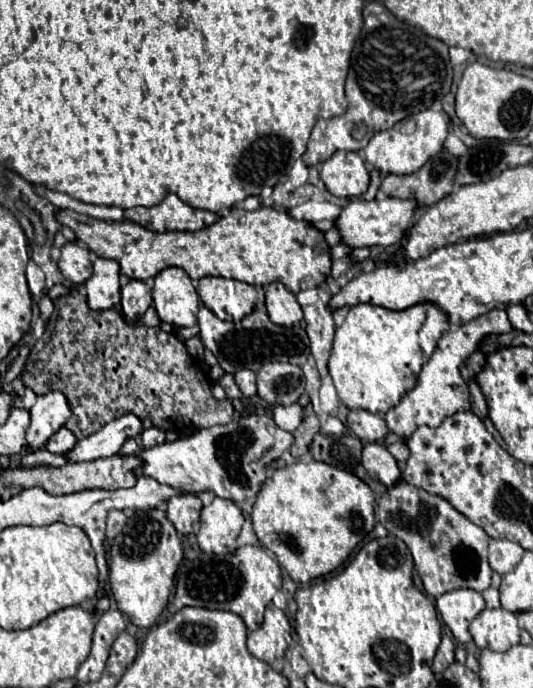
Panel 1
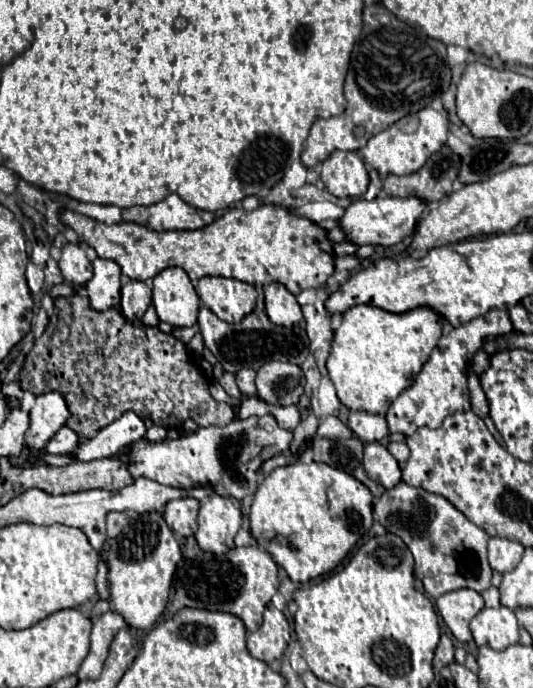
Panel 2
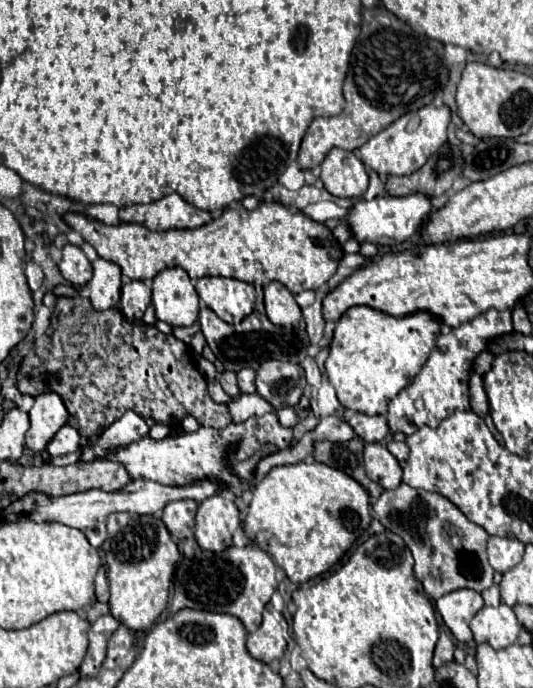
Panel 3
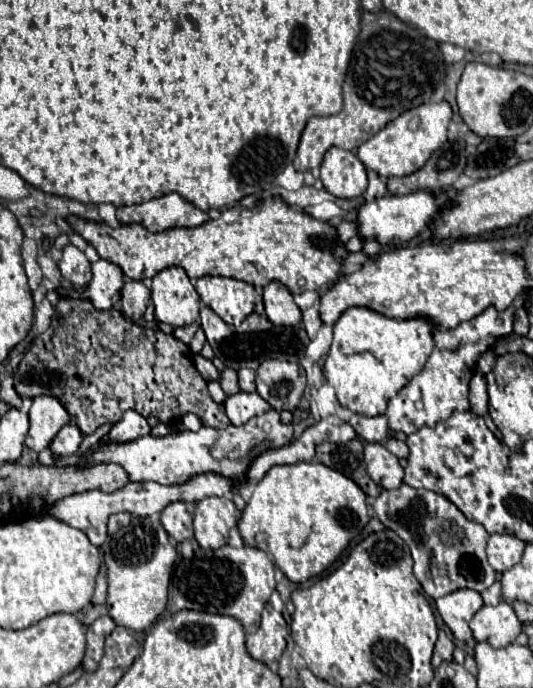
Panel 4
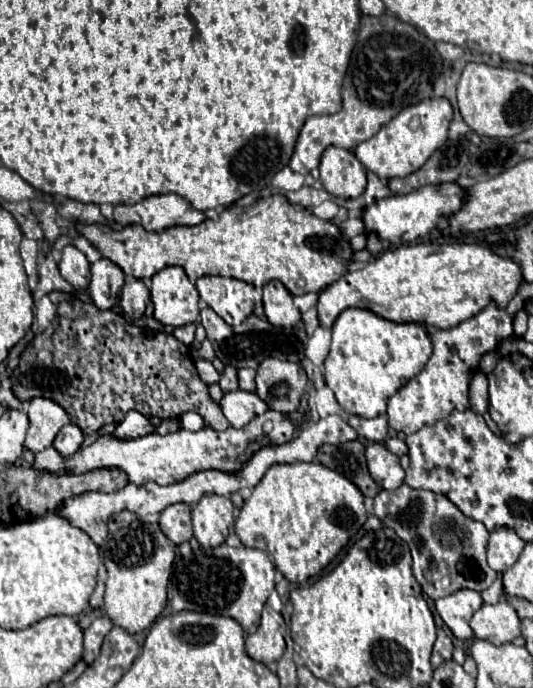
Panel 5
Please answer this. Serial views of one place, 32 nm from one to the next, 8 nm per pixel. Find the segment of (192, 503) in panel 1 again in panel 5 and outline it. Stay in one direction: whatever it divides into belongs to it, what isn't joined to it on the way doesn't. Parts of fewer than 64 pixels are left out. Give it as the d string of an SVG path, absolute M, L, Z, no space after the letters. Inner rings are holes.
M172 504L160 514L162 532L174 542L182 544L192 538L192 506L190 504Z

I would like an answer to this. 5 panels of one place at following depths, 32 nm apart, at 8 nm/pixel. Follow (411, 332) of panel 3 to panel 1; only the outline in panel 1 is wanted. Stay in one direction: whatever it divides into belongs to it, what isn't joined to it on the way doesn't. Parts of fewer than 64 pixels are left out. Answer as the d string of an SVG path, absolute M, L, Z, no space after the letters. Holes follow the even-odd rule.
M420 302L406 310L388 310L374 304L352 306L344 324L336 330L332 356L328 362L328 370L330 370L330 376L334 380L340 400L350 410L362 408L368 412L384 414L388 408L394 408L404 398L404 392L410 392L416 386L422 366L430 360L440 336L448 328L450 328L448 316L432 302Z

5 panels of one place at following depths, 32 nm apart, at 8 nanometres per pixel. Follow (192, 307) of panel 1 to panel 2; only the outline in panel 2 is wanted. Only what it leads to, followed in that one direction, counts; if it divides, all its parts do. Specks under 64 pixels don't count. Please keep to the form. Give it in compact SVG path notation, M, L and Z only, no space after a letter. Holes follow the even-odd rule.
M166 268L154 278L152 302L162 322L176 326L194 326L200 298L182 268Z

